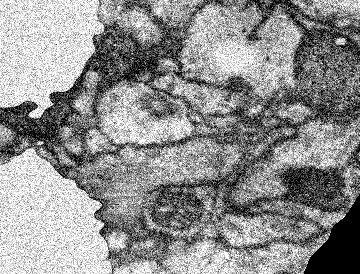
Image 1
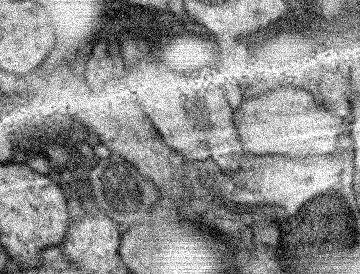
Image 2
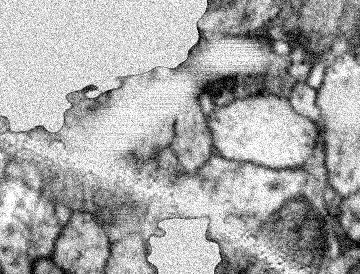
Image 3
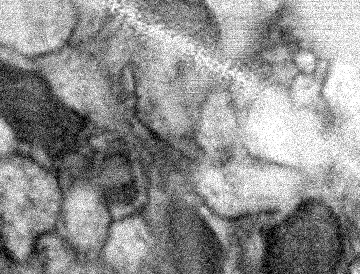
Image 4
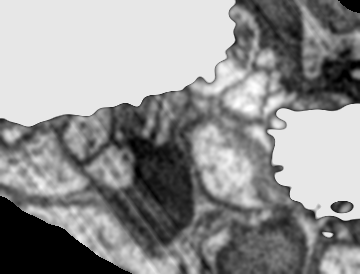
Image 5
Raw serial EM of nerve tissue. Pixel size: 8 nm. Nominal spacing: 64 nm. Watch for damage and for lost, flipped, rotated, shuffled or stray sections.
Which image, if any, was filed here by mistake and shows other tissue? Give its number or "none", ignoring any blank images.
none

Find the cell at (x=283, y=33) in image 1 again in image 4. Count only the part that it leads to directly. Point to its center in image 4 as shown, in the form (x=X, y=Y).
(x=238, y=185)

